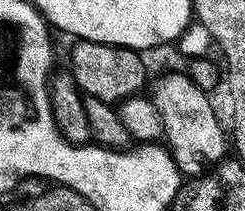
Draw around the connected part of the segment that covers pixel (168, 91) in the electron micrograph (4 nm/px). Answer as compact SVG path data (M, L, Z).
M175 72L172 76L161 77L155 84L153 99L165 122L166 143L179 171L187 178L202 178L228 159L229 132L223 129L210 98L187 74L181 76Z

